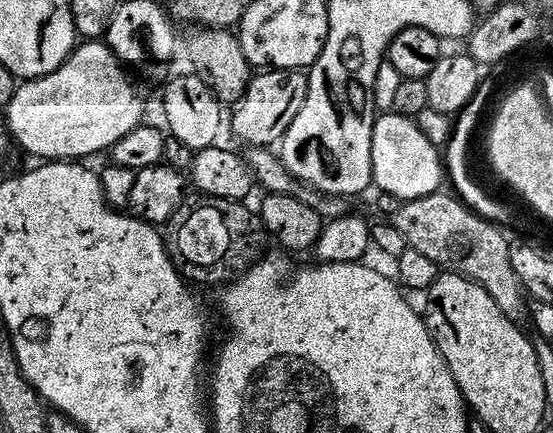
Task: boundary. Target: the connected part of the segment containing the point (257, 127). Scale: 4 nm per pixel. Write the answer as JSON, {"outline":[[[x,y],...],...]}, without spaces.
{"outline":[[[269,68],[253,74],[251,81],[240,99],[231,106],[230,127],[233,133],[246,145],[269,146],[283,138],[284,131],[289,127],[290,121],[297,116],[308,92],[308,76],[297,68]]]}

